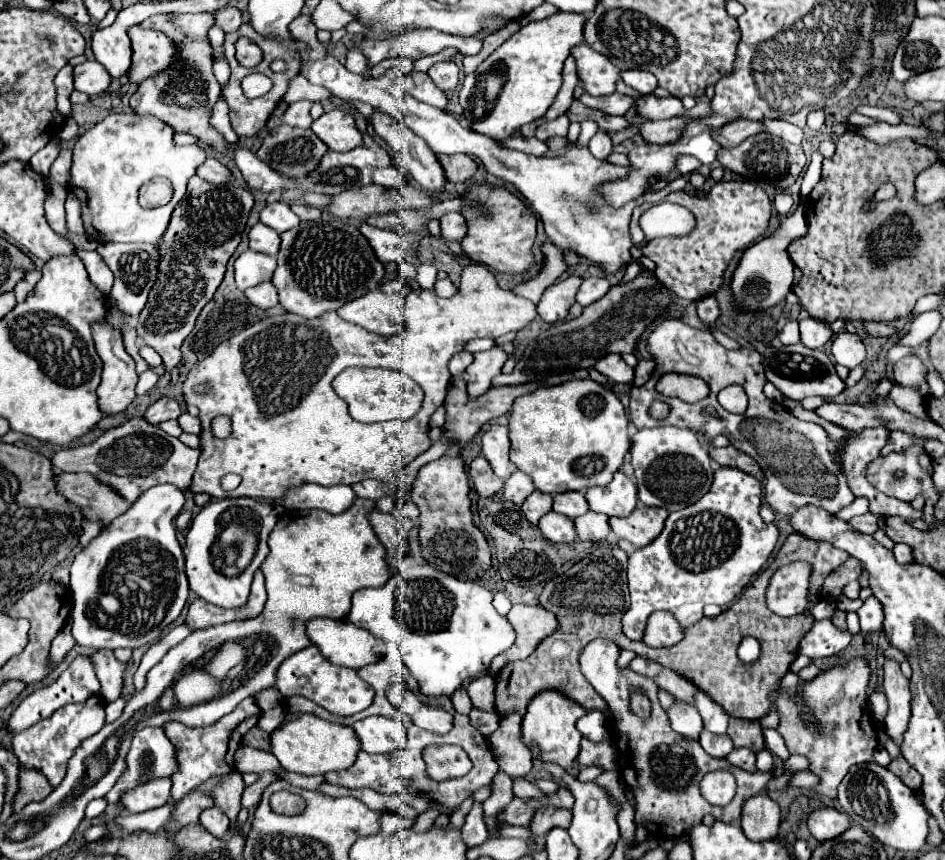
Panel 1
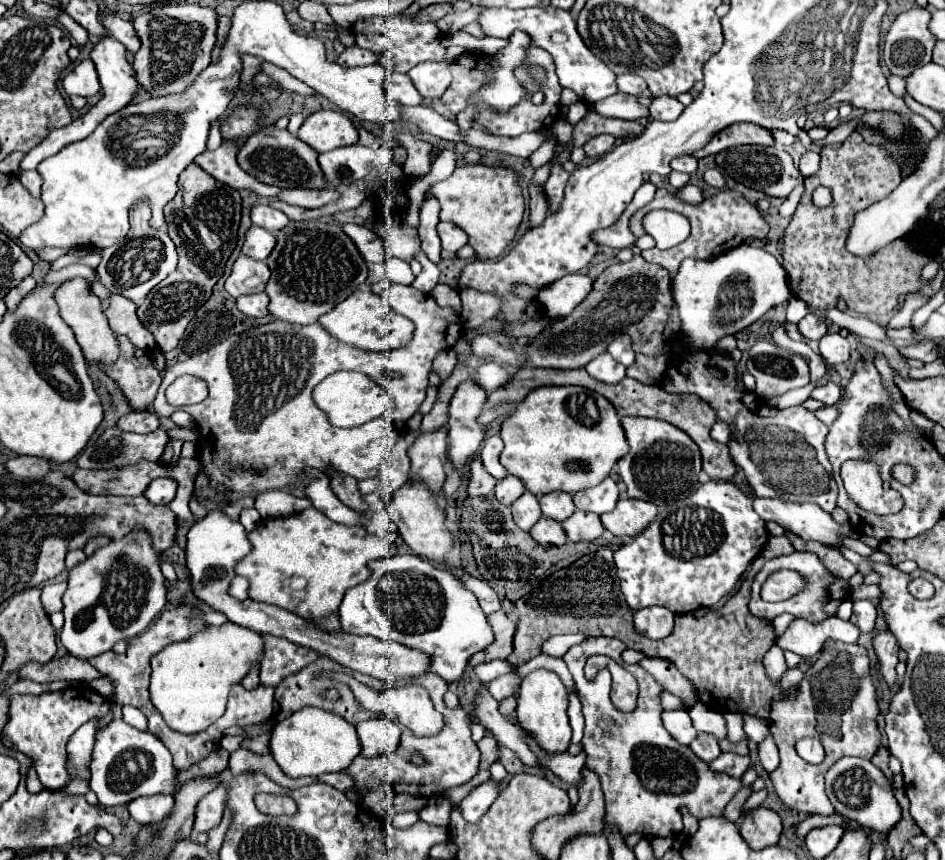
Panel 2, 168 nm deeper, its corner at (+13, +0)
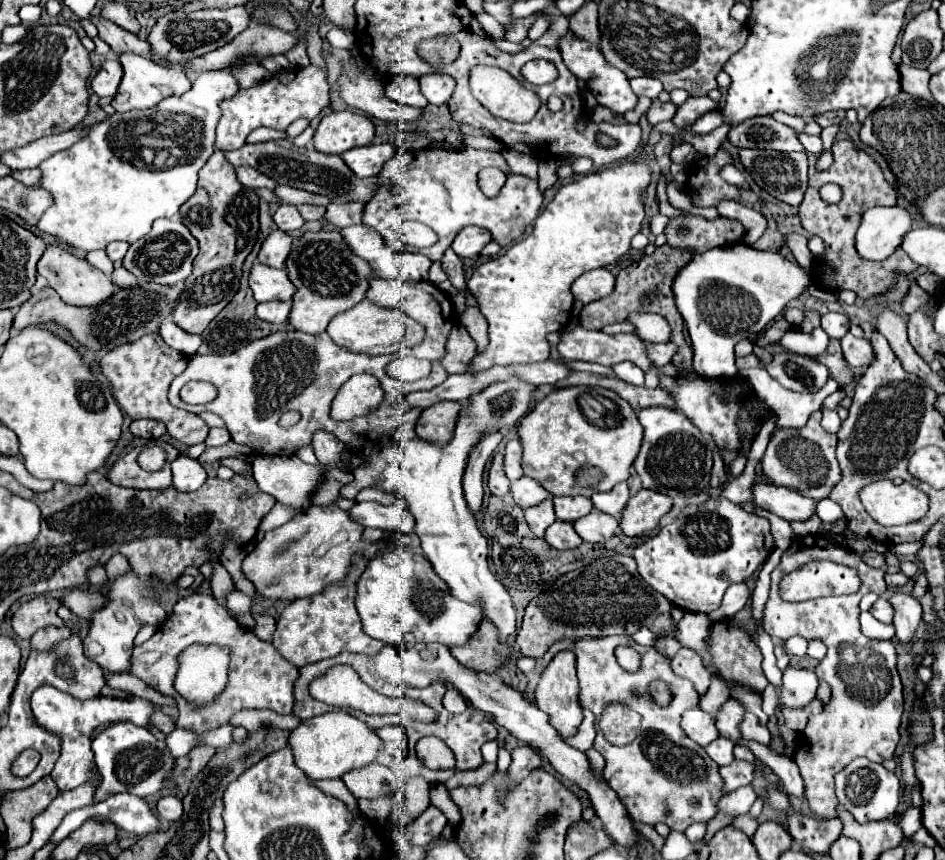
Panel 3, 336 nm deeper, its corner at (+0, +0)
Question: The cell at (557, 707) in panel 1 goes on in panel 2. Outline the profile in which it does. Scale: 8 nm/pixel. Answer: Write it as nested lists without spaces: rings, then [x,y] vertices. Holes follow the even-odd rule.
[[[535,669],[529,673],[517,695],[517,709],[515,713],[519,715],[519,723],[531,731],[547,751],[567,751],[569,741],[571,741],[571,725],[567,719],[567,691],[555,671],[549,669]]]

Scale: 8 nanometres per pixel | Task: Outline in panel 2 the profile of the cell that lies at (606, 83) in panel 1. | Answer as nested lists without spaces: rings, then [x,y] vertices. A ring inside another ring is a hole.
[[[489,7],[479,15],[479,23],[489,37],[501,37],[507,39],[513,31],[521,29],[525,31],[533,45],[545,49],[551,53],[555,67],[557,67],[557,77],[561,87],[573,89],[583,103],[597,103],[613,93],[617,93],[617,83],[615,83],[615,73],[599,61],[583,43],[581,35],[577,33],[577,25],[573,25],[573,17],[569,11],[557,9],[557,7],[529,7],[529,9],[499,9],[499,7]]]

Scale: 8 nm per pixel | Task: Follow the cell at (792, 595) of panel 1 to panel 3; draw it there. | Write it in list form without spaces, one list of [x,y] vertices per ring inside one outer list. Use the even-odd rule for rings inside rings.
[[[822,535],[796,537],[792,541],[790,549],[782,555],[780,565],[772,571],[770,599],[768,599],[766,609],[764,609],[764,629],[766,629],[766,633],[770,635],[774,644],[779,641],[785,642],[792,636],[800,635],[804,639],[822,639],[824,645],[828,647],[828,655],[824,657],[822,663],[818,663],[816,675],[818,675],[818,679],[822,677],[830,685],[832,695],[830,695],[830,701],[826,703],[824,711],[818,713],[818,715],[812,715],[808,719],[806,729],[798,735],[796,753],[794,753],[794,761],[796,761],[796,765],[800,769],[800,775],[804,779],[804,799],[810,805],[810,809],[822,819],[838,817],[838,811],[836,811],[838,799],[834,795],[834,775],[842,767],[846,767],[850,761],[854,761],[856,757],[868,757],[870,761],[876,761],[876,763],[892,759],[894,757],[894,749],[896,749],[896,745],[900,741],[898,727],[900,727],[900,717],[902,717],[902,683],[900,683],[900,677],[898,677],[898,671],[896,671],[896,649],[894,649],[894,645],[890,641],[874,641],[874,639],[864,637],[860,633],[860,623],[858,623],[858,615],[860,615],[858,603],[860,603],[860,599],[868,593],[872,592],[880,595],[886,590],[887,586],[884,583],[884,571],[882,569],[872,569],[872,567],[864,565],[862,559],[854,551],[840,549],[840,547],[828,543],[826,537],[822,537]],[[824,551],[832,551],[832,555],[830,555],[832,561],[836,561],[840,565],[846,565],[846,567],[852,567],[852,569],[858,571],[860,581],[862,581],[858,593],[842,595],[842,597],[812,599],[812,601],[802,601],[802,603],[782,601],[780,595],[778,595],[778,583],[780,583],[782,575],[792,571],[792,569],[796,569],[798,565],[802,565],[806,561],[822,561],[824,559]]]

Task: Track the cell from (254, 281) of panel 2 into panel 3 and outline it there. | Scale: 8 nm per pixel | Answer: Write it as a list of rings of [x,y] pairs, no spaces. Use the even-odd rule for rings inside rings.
[[[254,263],[250,269],[248,285],[258,303],[262,301],[288,301],[294,295],[294,285],[290,283],[284,269],[264,267],[262,263]]]

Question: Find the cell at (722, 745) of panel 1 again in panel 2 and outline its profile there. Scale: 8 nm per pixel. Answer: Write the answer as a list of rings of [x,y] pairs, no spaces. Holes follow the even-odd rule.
[[[699,733],[697,739],[689,745],[697,757],[701,757],[705,763],[711,763],[713,759],[717,759],[721,755],[721,749],[717,745],[717,739],[713,735],[703,735]]]

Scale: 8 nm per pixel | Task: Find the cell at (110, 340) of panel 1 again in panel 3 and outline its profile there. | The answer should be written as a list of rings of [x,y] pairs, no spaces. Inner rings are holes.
[[[48,247],[46,249],[46,253],[38,261],[38,273],[48,279],[50,287],[60,295],[60,299],[64,299],[64,303],[74,305],[74,307],[98,307],[100,303],[106,303],[114,291],[114,285],[100,269],[92,267],[84,259],[70,255],[62,247]]]

